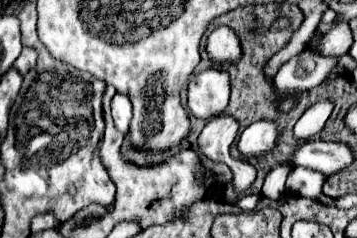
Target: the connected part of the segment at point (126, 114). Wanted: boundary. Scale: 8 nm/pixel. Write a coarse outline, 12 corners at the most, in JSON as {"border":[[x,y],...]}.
{"border":[[122,93],[112,99],[112,119],[128,133],[132,119],[130,99]]}

